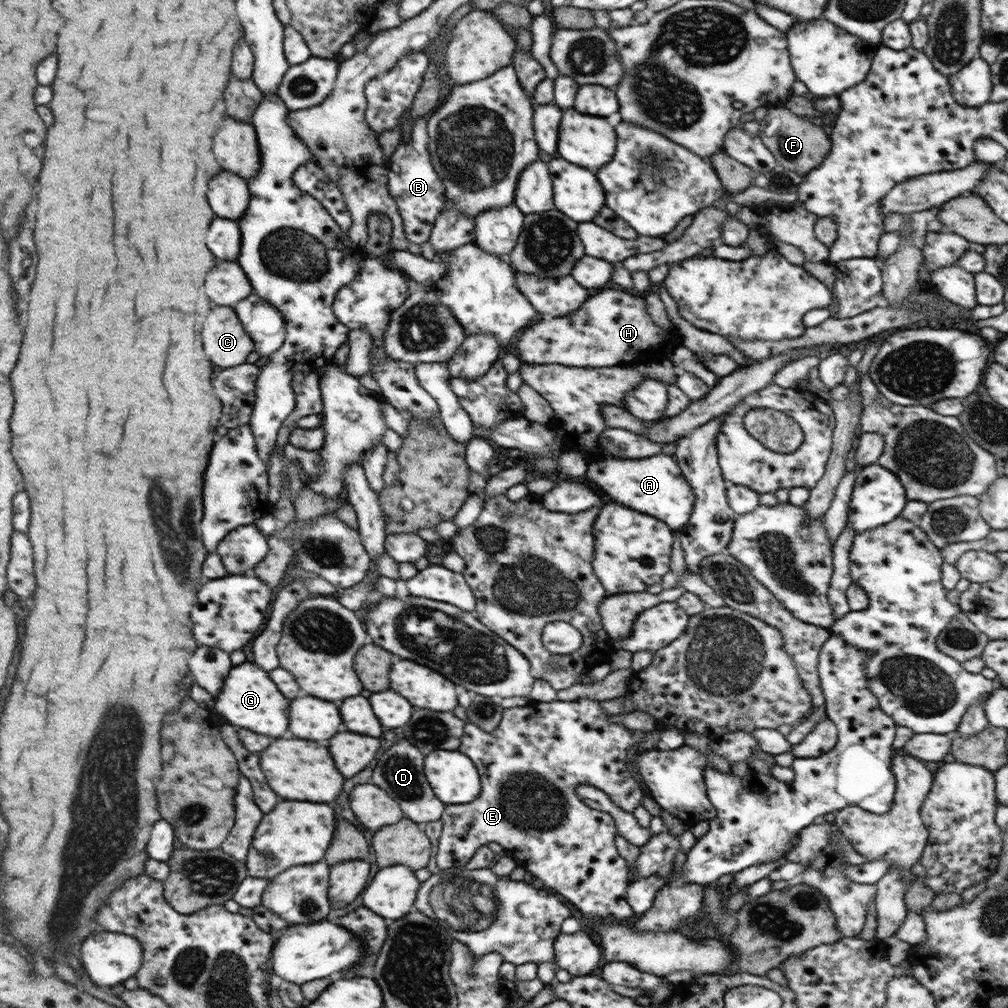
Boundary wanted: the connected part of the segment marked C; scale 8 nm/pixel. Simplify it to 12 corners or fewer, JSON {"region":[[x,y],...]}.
{"region":[[229,306],[206,320],[206,356],[220,368],[245,364],[254,340]]}

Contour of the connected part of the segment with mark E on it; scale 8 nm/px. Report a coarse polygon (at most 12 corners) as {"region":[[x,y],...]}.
{"region":[[530,701],[457,751],[437,868],[495,842],[582,918],[634,915],[598,787],[632,813],[646,732],[598,701]]}

